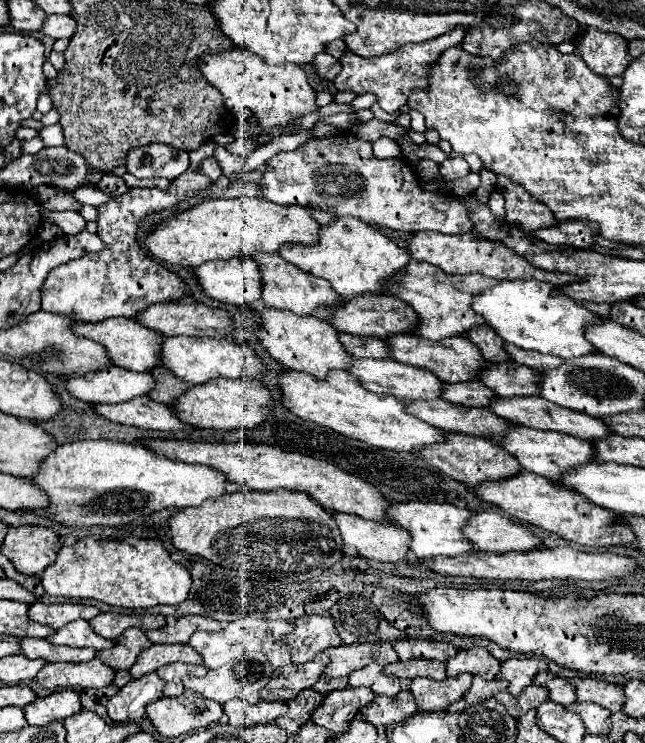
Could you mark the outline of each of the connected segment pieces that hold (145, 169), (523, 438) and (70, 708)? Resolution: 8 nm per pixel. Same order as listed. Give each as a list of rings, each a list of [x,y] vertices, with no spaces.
[[[146,144],[130,150],[124,166],[136,178],[174,180],[188,170],[190,162],[184,150],[176,150],[168,144]]]
[[[518,426],[518,430],[510,430],[510,434],[506,434],[506,438],[500,438],[498,444],[506,452],[516,456],[516,460],[522,464],[524,470],[536,472],[536,474],[540,474],[544,478],[550,478],[550,480],[558,478],[568,468],[582,466],[582,464],[586,464],[594,458],[594,448],[588,440],[574,438],[574,436],[560,434],[560,432],[534,430],[534,428],[526,428],[526,426]]]
[[[60,690],[52,692],[46,698],[36,698],[34,704],[24,708],[24,716],[30,726],[44,726],[54,720],[64,720],[76,712],[80,712],[80,696],[74,690]]]

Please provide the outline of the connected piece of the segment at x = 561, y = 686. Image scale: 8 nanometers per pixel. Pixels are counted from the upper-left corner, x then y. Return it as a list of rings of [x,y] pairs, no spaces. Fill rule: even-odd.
[[[538,672],[536,676],[534,676],[534,684],[538,684],[538,686],[546,686],[548,690],[550,690],[550,700],[552,702],[558,702],[558,704],[562,704],[562,706],[570,706],[570,704],[574,704],[576,702],[576,694],[574,694],[574,686],[568,682],[568,680],[564,680],[564,678],[558,678],[558,676],[552,676],[550,672],[546,674],[546,678],[544,678],[544,682],[542,682],[542,672]]]

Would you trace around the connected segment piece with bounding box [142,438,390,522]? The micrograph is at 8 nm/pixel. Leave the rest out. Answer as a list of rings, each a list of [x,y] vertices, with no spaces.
[[[142,440],[146,448],[150,448],[154,454],[176,460],[176,462],[188,462],[188,464],[204,464],[214,468],[216,472],[224,474],[228,482],[252,488],[252,490],[276,490],[276,488],[288,488],[306,492],[312,496],[320,506],[336,512],[348,512],[356,514],[366,520],[384,520],[384,510],[390,506],[390,502],[378,494],[378,490],[370,484],[366,484],[362,478],[348,474],[344,470],[338,470],[334,464],[318,458],[310,458],[298,452],[286,452],[278,446],[268,444],[254,444],[254,442],[234,442],[234,444],[210,444],[210,442],[190,442],[190,440]]]

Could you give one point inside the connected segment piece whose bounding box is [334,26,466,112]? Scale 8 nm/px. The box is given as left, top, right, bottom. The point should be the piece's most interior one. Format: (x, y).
(391, 77)

